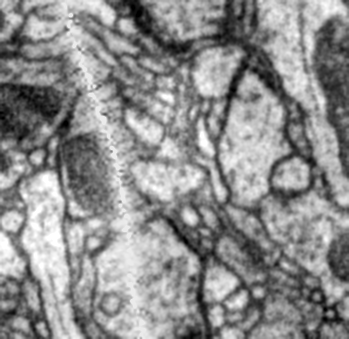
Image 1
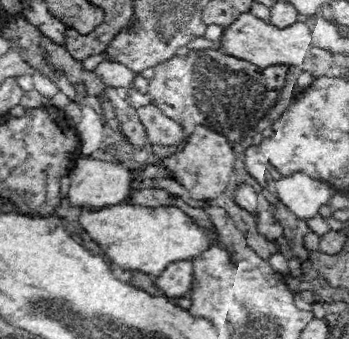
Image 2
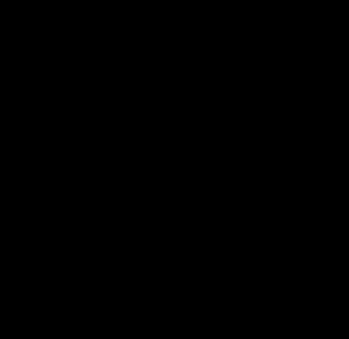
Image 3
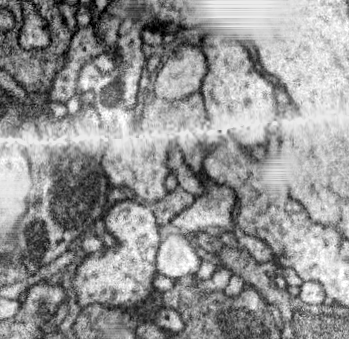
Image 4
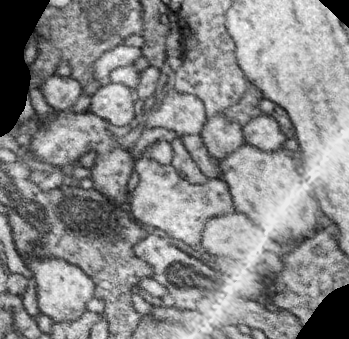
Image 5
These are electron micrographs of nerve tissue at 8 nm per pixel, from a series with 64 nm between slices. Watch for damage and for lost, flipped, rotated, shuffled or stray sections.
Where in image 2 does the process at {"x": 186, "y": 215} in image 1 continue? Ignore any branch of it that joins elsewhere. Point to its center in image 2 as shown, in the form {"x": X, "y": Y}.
{"x": 247, "y": 197}

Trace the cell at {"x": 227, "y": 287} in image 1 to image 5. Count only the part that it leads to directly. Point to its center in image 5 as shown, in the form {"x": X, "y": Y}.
{"x": 112, "y": 103}

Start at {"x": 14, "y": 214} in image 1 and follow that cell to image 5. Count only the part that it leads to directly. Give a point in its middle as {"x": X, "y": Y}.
{"x": 16, "y": 284}

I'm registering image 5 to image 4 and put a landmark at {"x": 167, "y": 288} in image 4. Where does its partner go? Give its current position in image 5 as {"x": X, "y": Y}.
{"x": 86, "y": 91}

